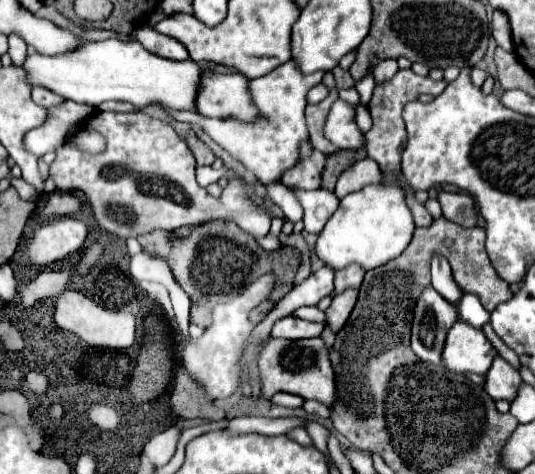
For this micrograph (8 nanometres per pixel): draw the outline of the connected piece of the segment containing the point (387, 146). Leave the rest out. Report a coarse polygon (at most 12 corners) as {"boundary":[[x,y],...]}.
{"boundary":[[410,69],[376,85],[366,153],[384,175],[400,173],[402,109],[440,95],[444,81]]}

